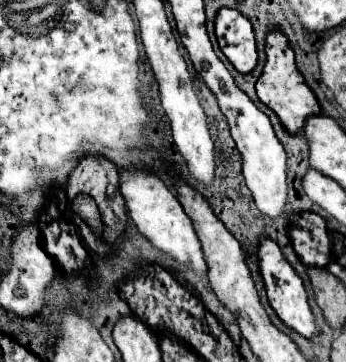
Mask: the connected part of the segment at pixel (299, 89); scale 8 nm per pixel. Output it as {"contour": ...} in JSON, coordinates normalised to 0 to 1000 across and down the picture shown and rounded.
{"contour":[[[783,86],[772,97],[772,174],[766,174],[766,191],[760,191],[754,213],[743,218],[737,246],[743,246],[749,279],[766,285],[812,329],[818,351],[835,367],[853,367],[858,373],[882,351],[882,340],[887,340],[893,323],[928,312],[928,296],[916,285],[916,268],[887,240],[876,207],[864,202],[864,191],[853,180],[847,135],[835,130],[824,97],[806,91],[806,86]]]}

